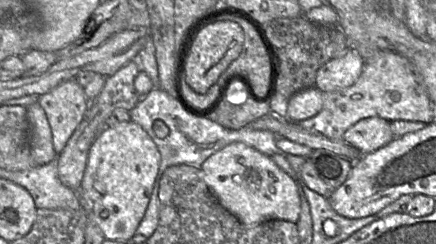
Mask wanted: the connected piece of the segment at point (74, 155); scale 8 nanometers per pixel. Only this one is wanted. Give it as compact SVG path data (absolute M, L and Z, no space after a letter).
M131 60L113 75L105 77L104 87L96 99L89 102L89 108L73 134L69 138L62 152L57 155L58 175L61 182L73 190L79 190L84 177L90 148L99 133L105 128L105 122L113 110L117 108L132 110L140 98L134 89L134 80L140 72L138 60Z

